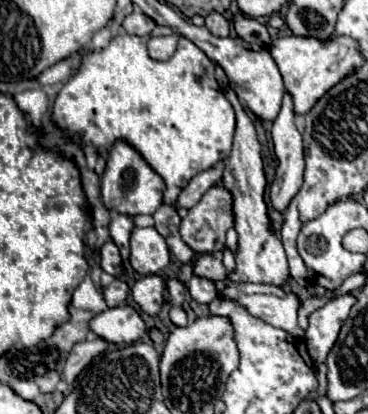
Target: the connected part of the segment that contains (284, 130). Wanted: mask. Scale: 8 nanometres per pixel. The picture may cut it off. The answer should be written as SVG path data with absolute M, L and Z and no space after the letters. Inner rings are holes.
M286 93L284 95L284 101L282 101L282 109L278 113L278 117L274 119L274 125L272 125L272 139L274 139L274 153L276 153L276 159L278 159L278 165L276 165L276 177L270 185L270 203L276 211L284 213L292 201L292 197L300 191L300 185L302 185L302 171L304 171L304 145L302 145L302 137L294 125L294 109L292 109L292 99L290 95Z

